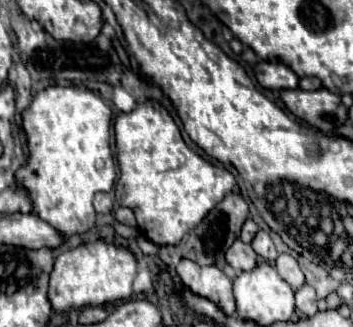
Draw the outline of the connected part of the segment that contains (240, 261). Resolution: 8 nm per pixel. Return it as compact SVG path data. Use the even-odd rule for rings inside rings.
M235 239L235 243L225 251L225 261L237 271L251 271L257 265L257 255L251 245Z

